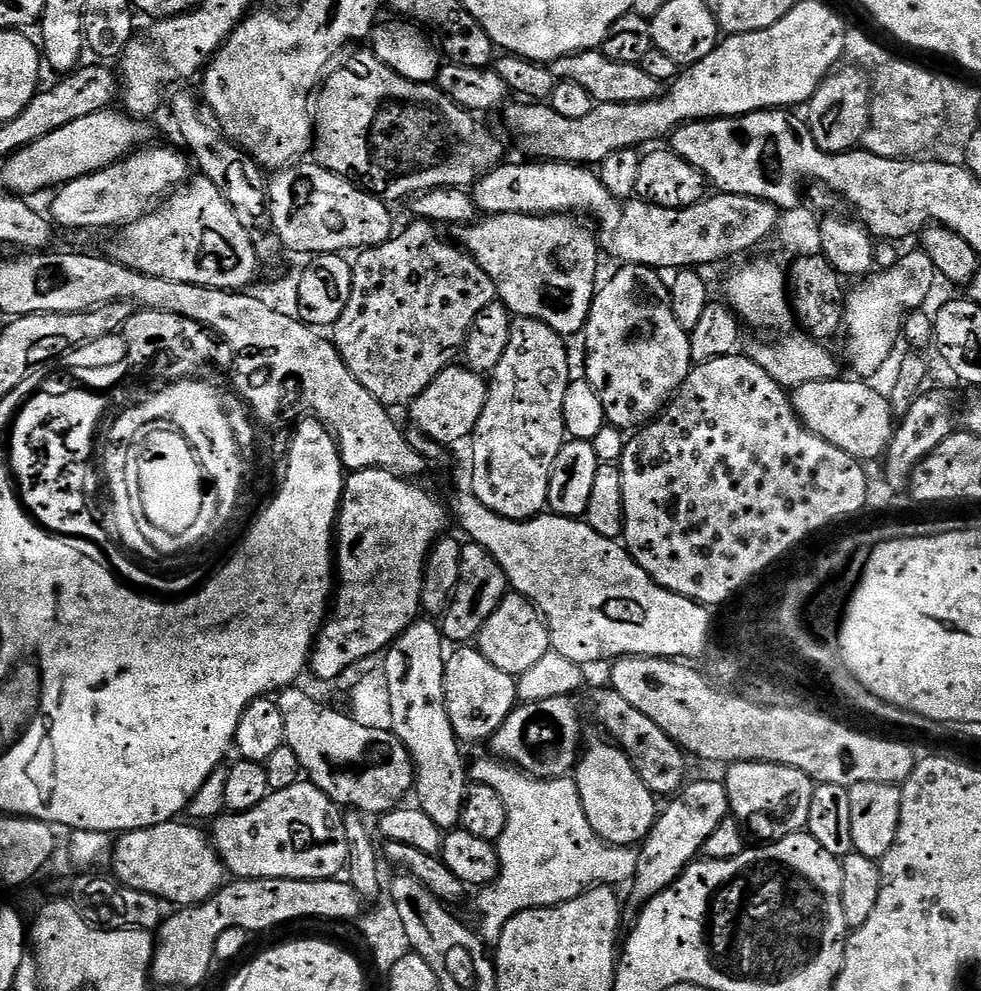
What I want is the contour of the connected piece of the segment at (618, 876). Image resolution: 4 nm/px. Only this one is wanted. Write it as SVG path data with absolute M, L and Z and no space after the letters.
M495 759L471 761L470 780L474 784L491 786L506 802L506 830L495 841L496 853L500 859L500 872L492 884L479 889L476 908L480 911L478 935L485 945L495 946L500 941L502 930L510 918L531 908L552 908L555 904L570 902L583 892L597 886L627 885L634 870L638 870L638 851L635 847L622 844L608 844L590 826L582 798L576 789L575 779L542 780L521 772L519 768Z

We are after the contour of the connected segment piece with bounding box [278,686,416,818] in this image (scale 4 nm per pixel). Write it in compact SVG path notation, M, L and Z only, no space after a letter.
M300 686L283 689L278 703L286 721L285 745L294 750L301 773L335 804L379 818L405 803L404 795L414 788L416 768L406 746L392 731L360 726L347 711L335 712L319 704Z

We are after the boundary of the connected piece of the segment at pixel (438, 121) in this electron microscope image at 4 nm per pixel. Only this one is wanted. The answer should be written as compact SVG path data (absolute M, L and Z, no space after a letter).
M372 50L358 53L353 58L352 64L356 67L356 72L351 72L348 68L340 68L337 72L332 70L327 73L326 79L322 84L322 91L319 93L319 96L321 95L320 101L318 101L318 96L314 104L314 160L327 172L345 176L356 187L361 188L364 192L369 192L372 196L377 196L379 200L393 202L392 200L406 199L405 201L407 201L409 198L415 198L435 188L471 189L472 185L482 179L491 168L497 168L500 164L505 163L504 144L480 121L483 119L479 115L468 112L465 108L458 107L441 88L436 87L435 83L423 84L422 82L410 81L409 78L404 78L402 74L398 74L394 69L388 68L376 57Z

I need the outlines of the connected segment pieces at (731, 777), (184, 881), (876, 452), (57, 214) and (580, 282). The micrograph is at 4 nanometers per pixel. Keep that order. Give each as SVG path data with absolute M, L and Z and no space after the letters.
M741 760L740 763L731 765L727 772L728 777L723 777L722 782L728 788L731 815L735 816L751 835L753 832L760 839L757 841L775 842L784 836L807 829L814 781L805 772L781 764L758 764L754 760Z
M169 822L123 833L112 850L111 875L124 887L154 895L161 902L176 904L172 906L191 906L210 900L224 887L226 869L205 829L203 832L200 829L203 827L192 822L180 823Z
M844 379L806 382L791 389L792 409L811 432L818 434L818 438L826 438L826 442L838 446L838 450L846 450L846 454L861 462L879 461L887 453L894 431L889 397L884 392L871 388L868 385L871 383L863 379Z
M152 147L137 148L132 155L125 156L123 160L120 160L116 164L98 170L89 176L74 178L68 184L63 185L53 195L57 196L52 200L51 219L59 227L61 224L64 228L112 228L111 230L116 230L125 224L132 224L133 221L140 220L144 216L155 212L161 203L167 200L177 188L188 183L190 179L188 164L190 168L190 160L183 151L180 151L180 153L175 152L172 148Z
M498 214L497 216L484 216L477 219L471 224L466 224L455 229L455 239L458 241L459 247L463 248L468 255L474 258L474 262L478 262L478 266L482 266L482 270L486 270L486 274L490 278L490 282L494 282L496 294L499 303L508 307L509 313L513 317L525 316L526 318L534 318L538 322L542 322L546 326L550 326L550 330L554 330L558 335L571 338L571 336L579 337L586 325L588 325L588 315L592 309L592 300L596 297L598 291L598 283L596 284L596 267L602 261L602 252L598 247L598 236L595 231L587 223L583 224L583 219L577 218L572 214L557 214L554 216L531 216L530 214Z

